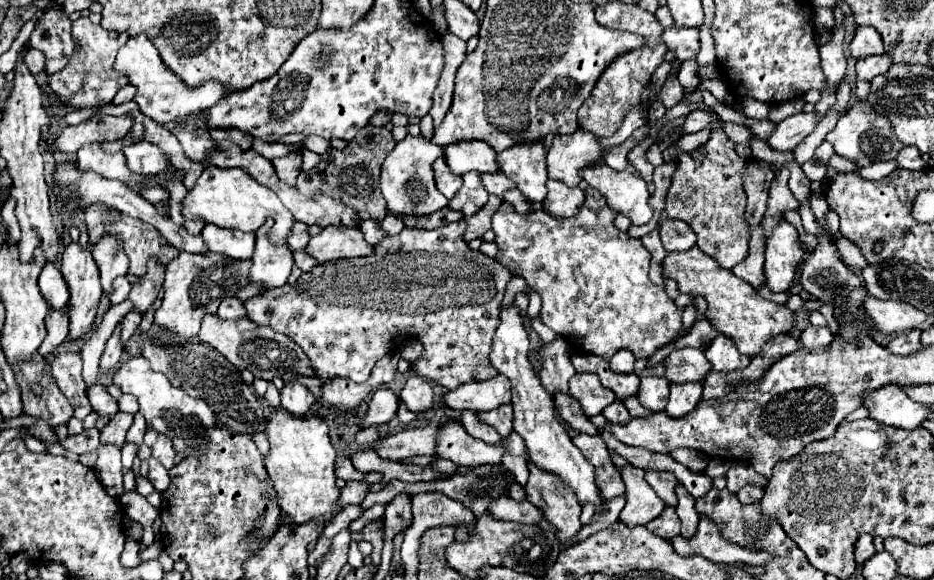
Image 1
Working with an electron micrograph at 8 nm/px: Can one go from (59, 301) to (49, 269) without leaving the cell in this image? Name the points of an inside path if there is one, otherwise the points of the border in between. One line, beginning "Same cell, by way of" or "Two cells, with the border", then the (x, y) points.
Same cell, by way of (52, 285)

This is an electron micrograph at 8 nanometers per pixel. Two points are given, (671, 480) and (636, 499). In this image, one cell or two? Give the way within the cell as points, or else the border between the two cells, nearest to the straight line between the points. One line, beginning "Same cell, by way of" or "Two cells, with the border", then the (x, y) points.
Two cells, with the border (646, 470), (644, 474), (645, 481), (651, 485), (655, 493), (668, 506)

